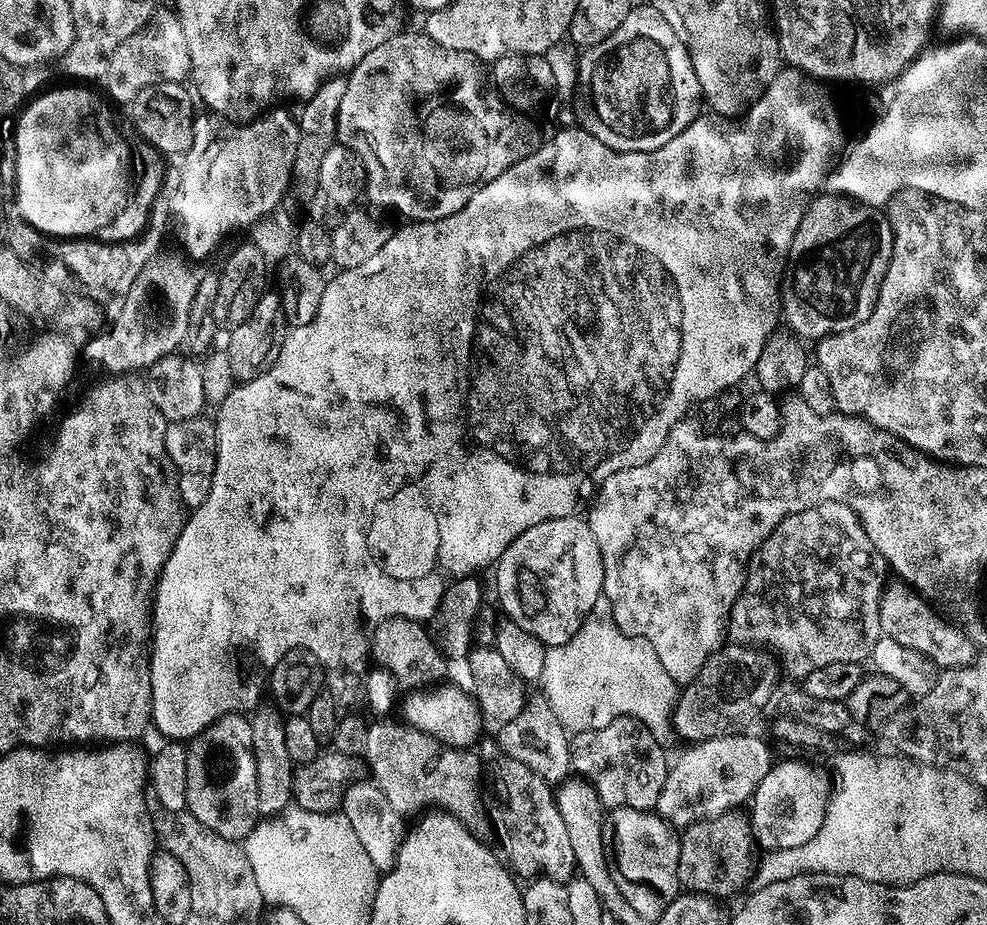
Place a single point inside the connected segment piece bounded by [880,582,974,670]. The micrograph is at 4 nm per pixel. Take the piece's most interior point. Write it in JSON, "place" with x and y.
{"place":[905,615]}

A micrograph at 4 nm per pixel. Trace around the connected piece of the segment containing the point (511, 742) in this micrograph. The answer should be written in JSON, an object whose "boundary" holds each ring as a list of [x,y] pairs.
{"boundary":[[[529,693],[525,697],[524,708],[510,722],[499,725],[496,734],[497,748],[510,758],[515,758],[530,767],[545,782],[558,784],[566,780],[571,773],[569,758],[569,733],[558,720],[543,693]]]}

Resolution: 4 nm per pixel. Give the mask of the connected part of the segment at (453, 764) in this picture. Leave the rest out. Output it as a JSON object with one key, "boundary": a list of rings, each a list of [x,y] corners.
{"boundary":[[[404,722],[398,724],[369,723],[366,734],[366,748],[362,759],[375,785],[386,794],[387,802],[403,818],[410,818],[415,812],[427,813],[430,810],[439,810],[460,820],[472,830],[478,830],[486,824],[486,808],[482,803],[482,761],[475,751],[457,750],[432,736],[409,727]]]}

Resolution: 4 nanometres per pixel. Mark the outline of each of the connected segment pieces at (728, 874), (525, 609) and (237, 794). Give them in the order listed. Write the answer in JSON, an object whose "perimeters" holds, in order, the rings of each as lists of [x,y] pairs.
{"perimeters":[[[[740,810],[722,812],[697,820],[680,836],[678,878],[681,889],[698,892],[702,896],[725,898],[739,888],[748,888],[758,863],[756,840],[752,837],[752,824]]],[[[579,515],[566,518],[554,518],[546,522],[538,522],[538,526],[530,526],[500,555],[494,565],[496,572],[496,596],[504,608],[512,608],[510,618],[534,634],[538,642],[548,648],[557,648],[565,644],[582,626],[582,622],[590,614],[594,605],[602,599],[604,591],[604,571],[602,570],[602,554],[598,550],[598,542],[594,542],[594,534],[590,530],[587,519]]],[[[227,712],[187,741],[186,811],[198,818],[202,826],[210,826],[222,838],[243,841],[256,829],[262,814],[258,810],[258,782],[254,754],[250,742],[248,716]]]]}

